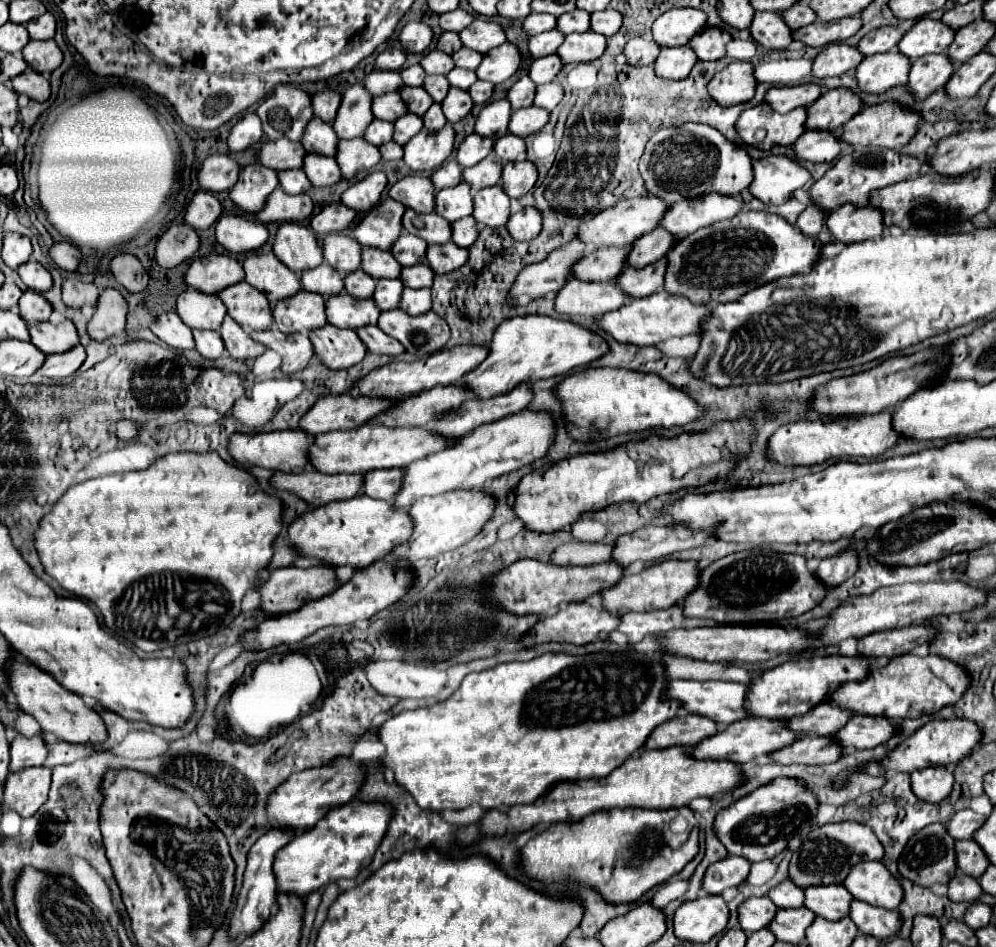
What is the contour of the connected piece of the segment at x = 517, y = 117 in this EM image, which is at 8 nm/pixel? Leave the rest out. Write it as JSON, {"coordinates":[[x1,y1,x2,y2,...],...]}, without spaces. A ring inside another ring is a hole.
{"coordinates":[[537,107,517,109,513,111,509,121,509,133,525,139,535,131,539,131,547,121,549,121,549,113,545,113,545,109,537,109]]}

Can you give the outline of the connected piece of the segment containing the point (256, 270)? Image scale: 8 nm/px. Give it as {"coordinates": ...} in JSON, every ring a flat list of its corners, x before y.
{"coordinates":[[273,253,249,255,243,261,243,271,245,281,261,291,269,301,279,301,301,291,301,281,297,281,299,275,277,261]]}

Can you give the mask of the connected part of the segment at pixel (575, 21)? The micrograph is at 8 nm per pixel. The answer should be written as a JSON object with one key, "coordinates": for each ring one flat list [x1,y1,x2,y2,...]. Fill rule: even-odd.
{"coordinates":[[575,9,571,13,563,13,561,17,557,17,557,29,563,35,569,33,585,33,589,31,589,13,581,13,581,9]]}

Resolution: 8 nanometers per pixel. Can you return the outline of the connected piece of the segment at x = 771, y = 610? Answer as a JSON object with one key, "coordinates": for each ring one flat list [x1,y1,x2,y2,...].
{"coordinates":[[753,547,731,553,701,569,699,585,685,597,683,615,719,623,777,621,811,611,821,603,825,593,827,589,817,583,803,557,773,553,767,547]]}

